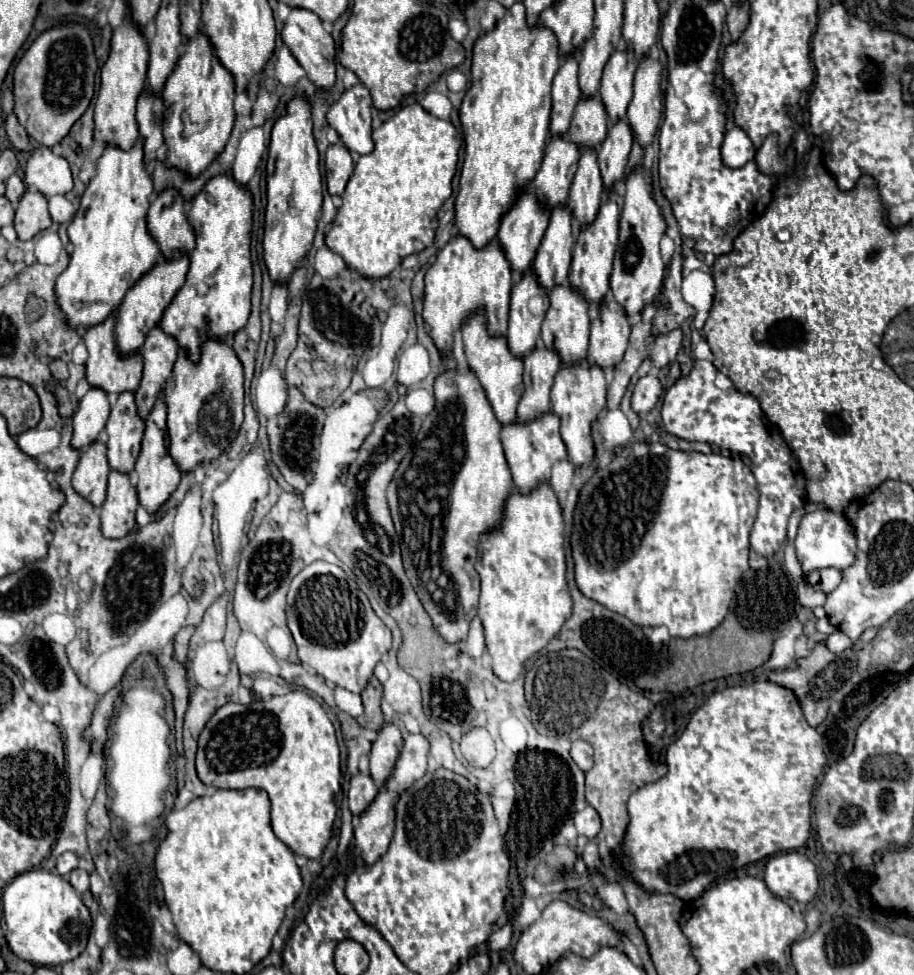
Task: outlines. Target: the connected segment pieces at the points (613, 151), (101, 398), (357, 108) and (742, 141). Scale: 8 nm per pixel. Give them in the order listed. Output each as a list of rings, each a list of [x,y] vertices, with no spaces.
[[[625,118],[611,122],[607,138],[599,148],[599,168],[603,172],[603,184],[615,184],[625,170],[627,156],[633,144],[633,132]]]
[[[89,388],[89,392],[79,400],[79,408],[73,416],[73,444],[83,450],[87,444],[95,442],[99,432],[105,428],[109,418],[107,392],[101,388]]]
[[[363,84],[345,90],[329,108],[327,122],[337,130],[343,144],[357,154],[371,154],[371,96]]]
[[[733,128],[725,134],[723,146],[721,146],[721,160],[729,168],[741,168],[749,160],[755,158],[755,146],[751,144],[749,136],[741,128]]]

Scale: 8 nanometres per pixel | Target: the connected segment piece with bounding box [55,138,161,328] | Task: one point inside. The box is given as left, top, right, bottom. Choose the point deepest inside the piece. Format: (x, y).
(113, 247)

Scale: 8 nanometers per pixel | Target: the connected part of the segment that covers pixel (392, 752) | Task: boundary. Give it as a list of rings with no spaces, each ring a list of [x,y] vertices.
[[[385,724],[385,728],[379,732],[377,740],[373,742],[371,756],[369,756],[371,778],[379,784],[379,788],[383,788],[385,782],[391,778],[395,762],[401,754],[401,748],[403,748],[401,732],[393,724]]]

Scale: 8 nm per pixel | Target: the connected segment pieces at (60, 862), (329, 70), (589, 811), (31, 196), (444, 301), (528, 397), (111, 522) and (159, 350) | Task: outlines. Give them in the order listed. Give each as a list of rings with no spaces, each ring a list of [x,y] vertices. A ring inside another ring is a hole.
[[[65,852],[65,854],[61,854],[61,856],[57,858],[57,872],[59,872],[61,876],[69,874],[69,872],[75,870],[75,868],[77,868],[77,854]]]
[[[293,8],[289,18],[285,20],[281,36],[315,86],[331,86],[335,82],[335,42],[331,34],[325,32],[325,28],[321,26],[321,18],[315,12],[305,8]]]
[[[587,804],[585,808],[580,810],[575,809],[573,805],[572,812],[573,823],[578,834],[593,840],[599,834],[599,830],[601,830],[601,818],[595,812],[595,808]]]
[[[27,190],[21,196],[15,214],[15,230],[19,240],[31,240],[35,234],[47,230],[49,226],[51,226],[51,216],[47,210],[47,198],[41,192]]]
[[[463,234],[451,236],[451,240],[437,252],[435,264],[425,274],[425,310],[423,318],[431,326],[431,338],[441,352],[447,352],[453,344],[453,332],[463,324],[469,312],[483,306],[487,310],[487,326],[491,334],[507,332],[509,300],[513,286],[511,264],[493,238],[483,248],[475,248]]]
[[[539,342],[529,354],[525,354],[523,362],[525,392],[517,406],[517,420],[521,422],[549,410],[549,390],[553,386],[553,378],[561,364],[561,358],[553,348],[547,348]]]
[[[111,470],[107,498],[101,506],[101,530],[107,538],[125,536],[135,526],[135,510],[139,506],[137,490],[129,474]]]
[[[155,326],[153,330],[149,330],[145,344],[141,348],[141,356],[145,360],[143,378],[141,378],[139,388],[135,390],[139,416],[143,420],[147,418],[149,410],[153,408],[163,382],[171,376],[173,362],[177,360],[177,350],[179,350],[177,340],[169,334],[165,334],[161,326]]]

